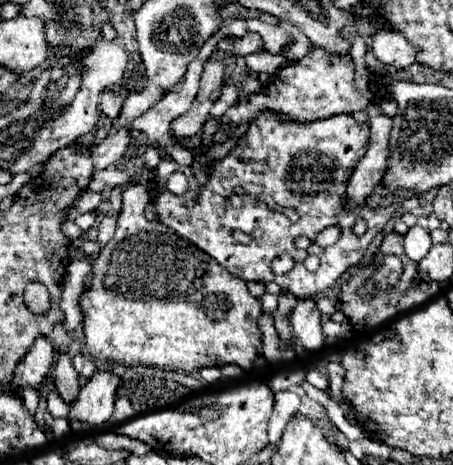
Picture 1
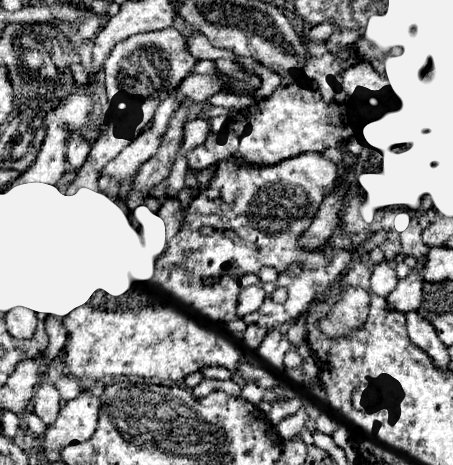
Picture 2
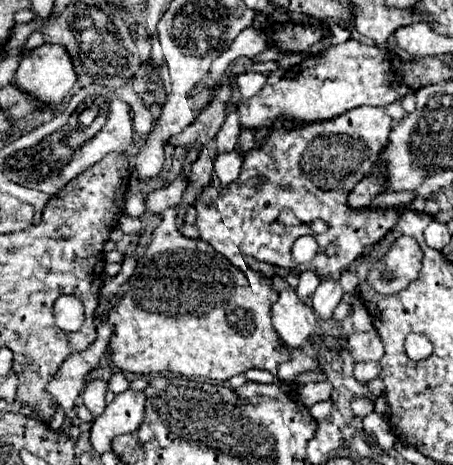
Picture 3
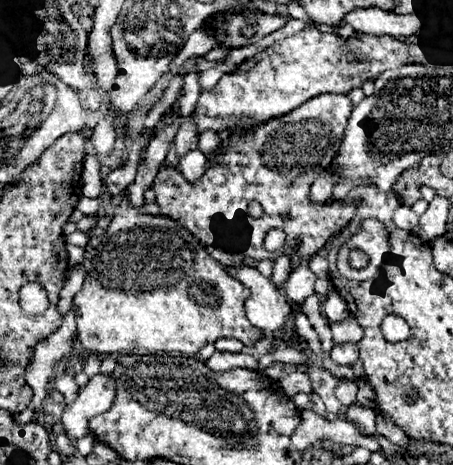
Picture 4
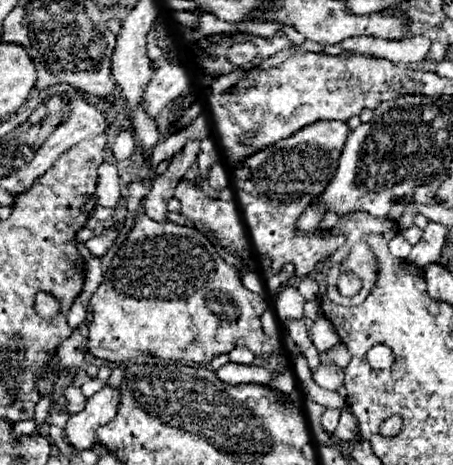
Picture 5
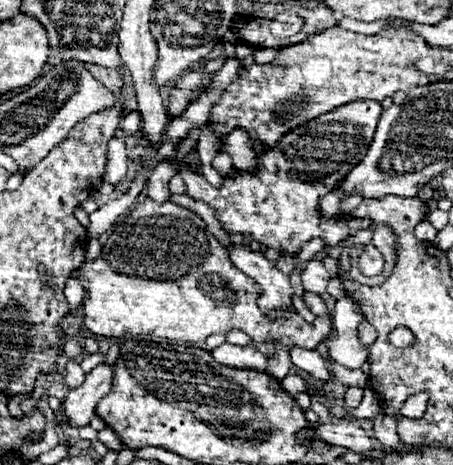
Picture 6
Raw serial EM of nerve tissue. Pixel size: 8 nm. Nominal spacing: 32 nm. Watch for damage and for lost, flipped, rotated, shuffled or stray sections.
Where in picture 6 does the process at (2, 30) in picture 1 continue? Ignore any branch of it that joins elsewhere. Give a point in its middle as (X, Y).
(17, 53)

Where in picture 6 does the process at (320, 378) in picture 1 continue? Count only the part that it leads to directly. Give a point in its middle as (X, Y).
(353, 397)

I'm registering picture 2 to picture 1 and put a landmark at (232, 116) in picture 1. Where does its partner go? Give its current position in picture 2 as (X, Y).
(201, 154)

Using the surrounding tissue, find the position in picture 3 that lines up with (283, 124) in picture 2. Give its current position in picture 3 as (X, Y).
(339, 77)

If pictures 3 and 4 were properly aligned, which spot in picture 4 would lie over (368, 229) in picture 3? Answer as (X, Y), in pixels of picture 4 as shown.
(336, 215)

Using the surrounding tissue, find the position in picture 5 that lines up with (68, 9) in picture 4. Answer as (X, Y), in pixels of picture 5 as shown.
(95, 15)

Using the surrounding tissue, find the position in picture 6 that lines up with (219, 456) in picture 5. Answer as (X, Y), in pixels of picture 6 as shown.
(214, 435)

